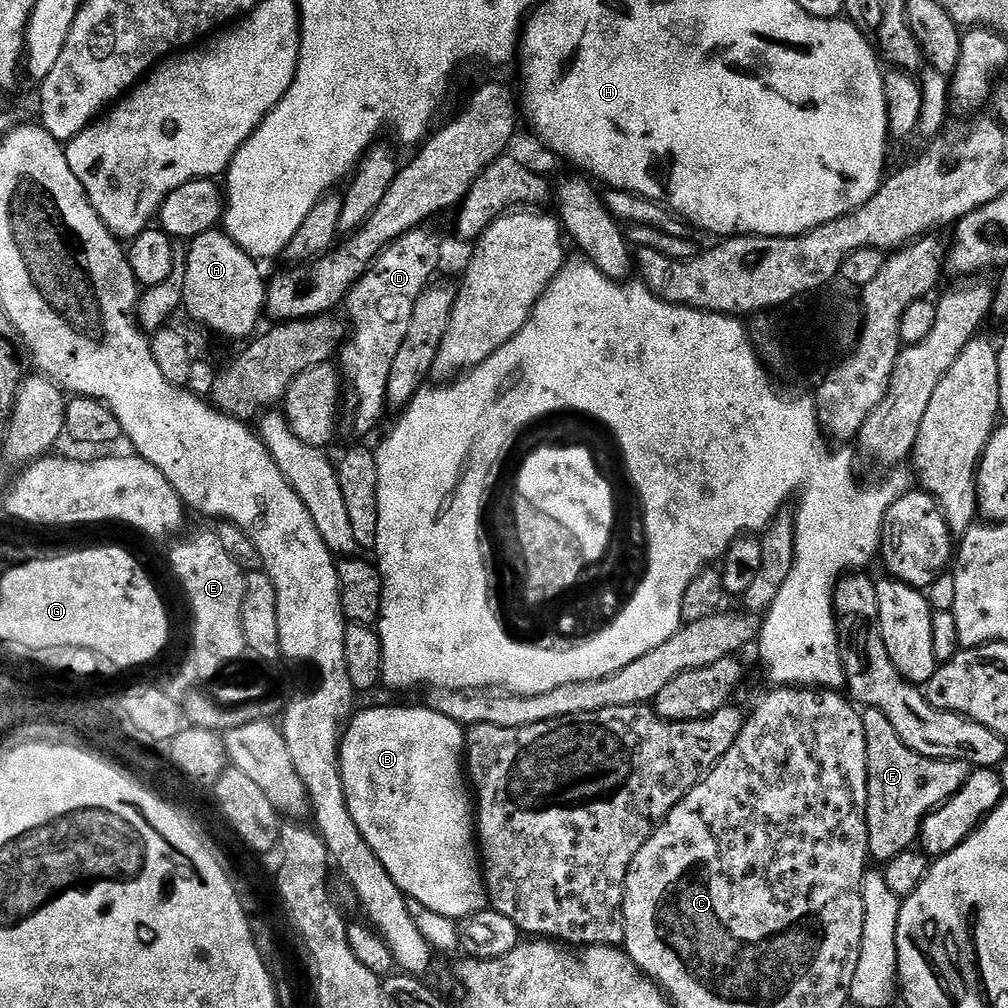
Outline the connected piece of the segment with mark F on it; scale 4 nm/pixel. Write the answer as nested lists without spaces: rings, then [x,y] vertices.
[[[864,708],[864,729],[866,730],[866,758],[868,759],[868,854],[873,861],[887,862],[893,860],[900,852],[907,852],[920,839],[920,824],[930,812],[941,808],[960,787],[968,781],[973,772],[972,765],[964,760],[935,760],[926,758],[914,750],[910,750],[898,738],[894,726],[890,726],[890,718],[877,708]]]

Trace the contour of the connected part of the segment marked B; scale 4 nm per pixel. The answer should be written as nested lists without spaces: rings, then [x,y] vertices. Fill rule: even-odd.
[[[427,706],[357,711],[340,743],[340,769],[358,830],[405,896],[457,922],[489,907],[474,839],[474,804],[466,783],[466,732],[458,722]]]

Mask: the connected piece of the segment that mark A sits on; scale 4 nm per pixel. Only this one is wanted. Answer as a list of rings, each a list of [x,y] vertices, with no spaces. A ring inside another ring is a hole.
[[[227,232],[198,234],[188,246],[183,311],[188,311],[202,327],[228,340],[247,341],[261,327],[260,315],[265,315],[268,298],[266,276],[256,264],[259,263],[254,257],[239,248]]]

